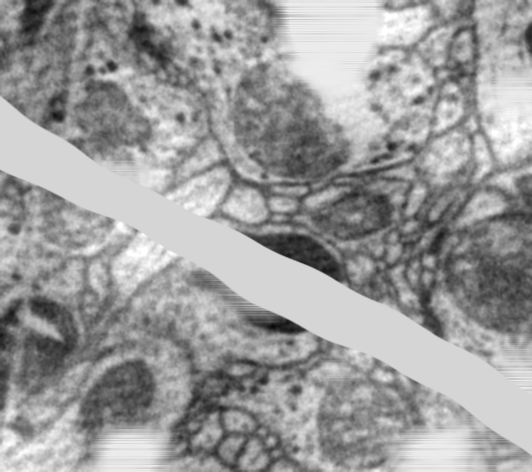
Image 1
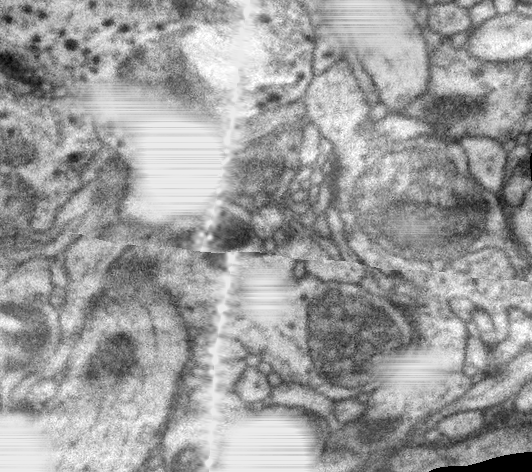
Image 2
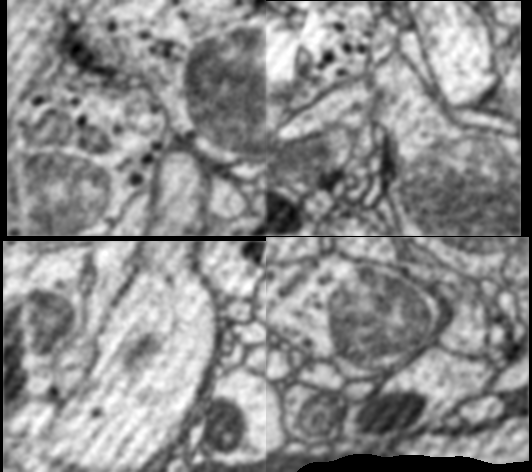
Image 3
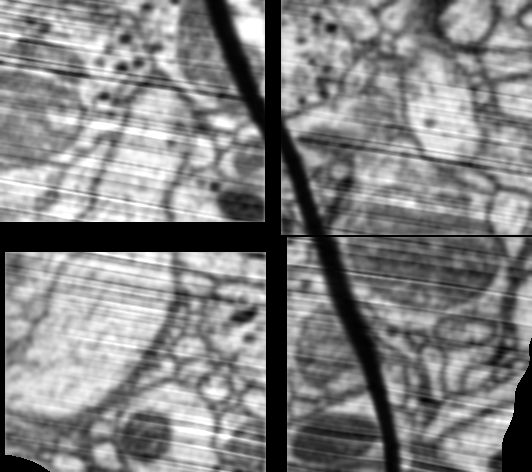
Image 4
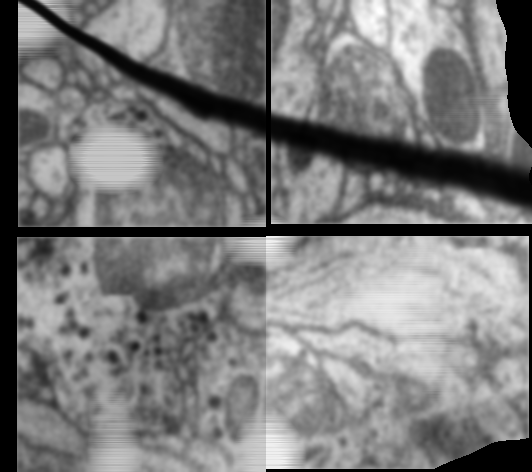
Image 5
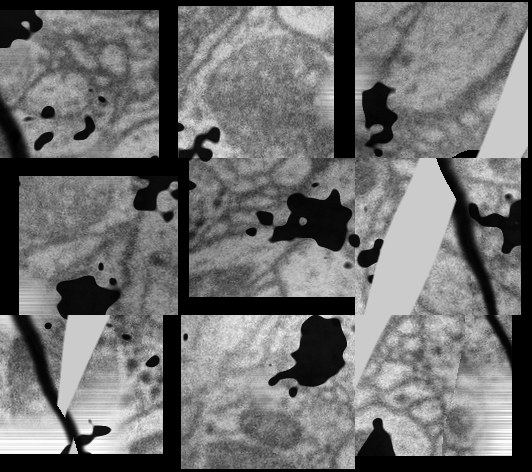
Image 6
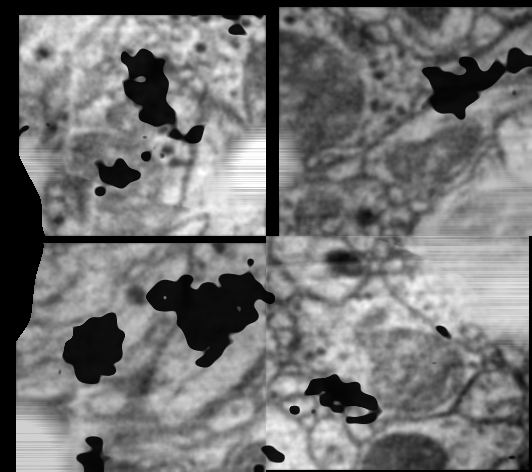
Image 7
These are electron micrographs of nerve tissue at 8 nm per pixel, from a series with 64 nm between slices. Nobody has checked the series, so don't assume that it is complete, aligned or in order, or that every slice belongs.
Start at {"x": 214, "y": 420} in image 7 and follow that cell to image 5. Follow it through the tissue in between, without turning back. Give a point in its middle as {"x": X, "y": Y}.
{"x": 463, "y": 197}

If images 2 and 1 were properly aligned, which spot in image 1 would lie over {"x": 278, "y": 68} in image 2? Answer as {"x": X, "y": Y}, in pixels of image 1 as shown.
{"x": 391, "y": 128}

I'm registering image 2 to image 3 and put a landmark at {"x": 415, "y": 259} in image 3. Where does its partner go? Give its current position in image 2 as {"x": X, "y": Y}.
{"x": 389, "y": 276}

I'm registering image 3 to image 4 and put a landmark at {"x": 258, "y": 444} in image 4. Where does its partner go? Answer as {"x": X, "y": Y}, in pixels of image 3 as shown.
{"x": 328, "y": 414}

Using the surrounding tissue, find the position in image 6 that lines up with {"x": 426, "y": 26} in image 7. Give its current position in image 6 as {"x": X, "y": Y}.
{"x": 233, "y": 162}

